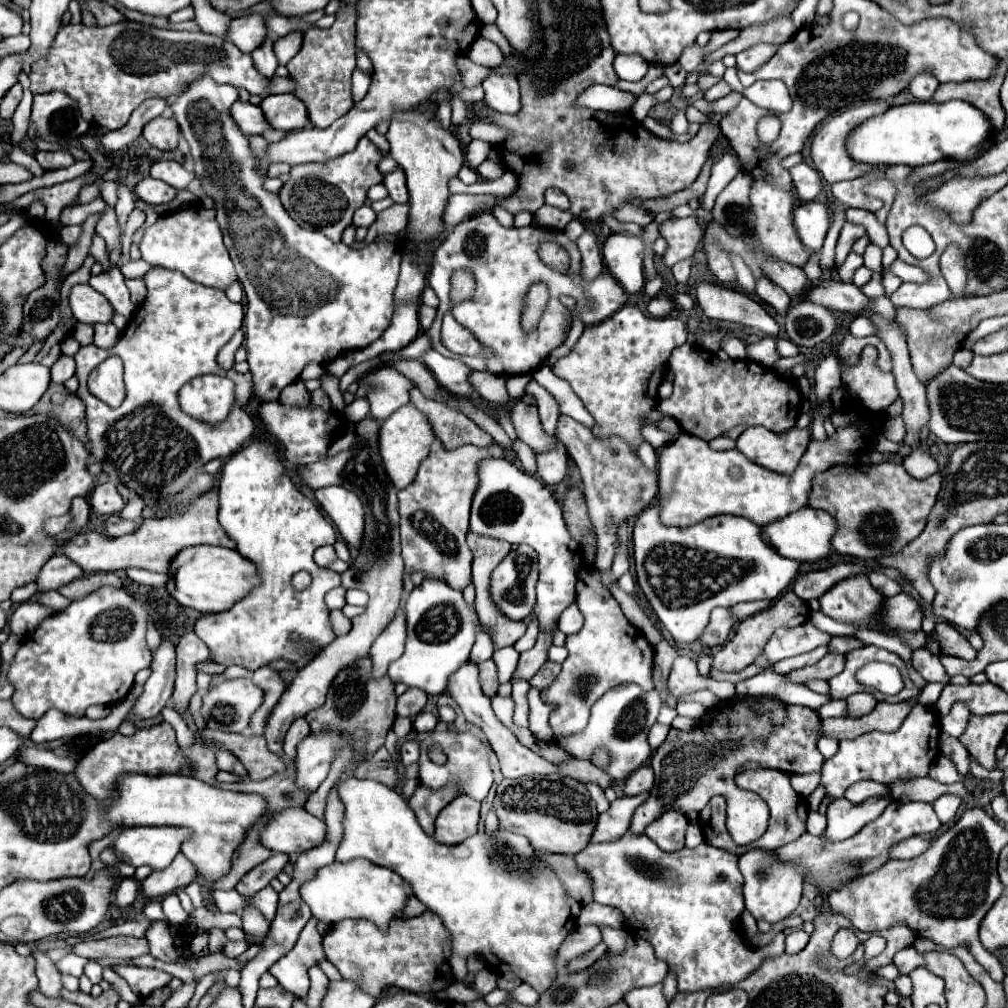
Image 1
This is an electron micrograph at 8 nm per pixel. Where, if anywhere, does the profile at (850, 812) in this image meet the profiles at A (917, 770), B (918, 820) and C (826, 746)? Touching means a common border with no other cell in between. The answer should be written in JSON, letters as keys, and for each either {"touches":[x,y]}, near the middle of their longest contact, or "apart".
{"A":{"touches":[836,798]},"B":{"touches":[858,830]},"C":"apart"}

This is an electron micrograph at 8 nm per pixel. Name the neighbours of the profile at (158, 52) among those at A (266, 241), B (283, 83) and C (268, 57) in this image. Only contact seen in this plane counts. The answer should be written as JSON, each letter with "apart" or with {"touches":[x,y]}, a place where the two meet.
{"A":{"touches":[211,78]},"B":{"touches":[270,85]},"C":{"touches":[257,68]}}

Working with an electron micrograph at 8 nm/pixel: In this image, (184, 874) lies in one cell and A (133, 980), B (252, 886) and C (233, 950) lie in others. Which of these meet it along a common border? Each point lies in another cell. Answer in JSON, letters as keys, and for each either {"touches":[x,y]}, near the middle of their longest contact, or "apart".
{"A":"apart","B":"apart","C":"apart"}

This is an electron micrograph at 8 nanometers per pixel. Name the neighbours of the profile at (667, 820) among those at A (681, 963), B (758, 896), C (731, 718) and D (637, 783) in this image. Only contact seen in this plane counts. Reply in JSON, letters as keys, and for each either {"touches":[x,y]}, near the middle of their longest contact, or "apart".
{"A":{"touches":[659,846]},"B":"apart","C":{"touches":[661,815]},"D":"apart"}

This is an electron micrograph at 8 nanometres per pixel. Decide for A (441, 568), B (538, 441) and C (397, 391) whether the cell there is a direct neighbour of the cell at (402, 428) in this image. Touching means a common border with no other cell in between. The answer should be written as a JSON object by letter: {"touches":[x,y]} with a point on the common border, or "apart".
{"A":{"touches":[419,465]},"B":"apart","C":{"touches":[395,410]}}

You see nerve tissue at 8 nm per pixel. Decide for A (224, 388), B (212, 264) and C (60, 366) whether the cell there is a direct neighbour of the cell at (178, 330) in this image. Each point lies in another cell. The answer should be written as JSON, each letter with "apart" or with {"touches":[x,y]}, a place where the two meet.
{"A":{"touches":[196,417]},"B":{"touches":[189,278]},"C":{"touches":[74,363]}}

